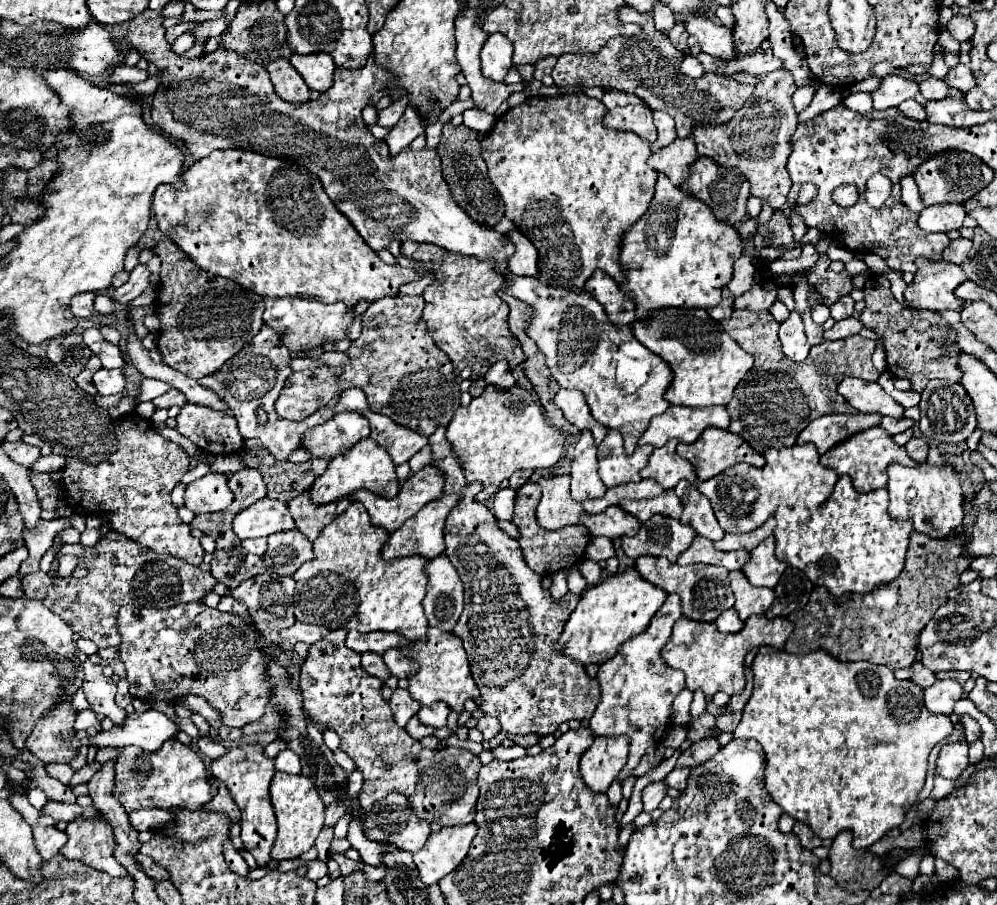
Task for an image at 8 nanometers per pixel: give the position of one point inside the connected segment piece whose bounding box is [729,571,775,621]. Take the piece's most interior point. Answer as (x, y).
(751, 600)

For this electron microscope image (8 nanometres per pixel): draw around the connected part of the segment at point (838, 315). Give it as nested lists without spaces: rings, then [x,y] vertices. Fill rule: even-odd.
[[[851,295],[841,297],[837,303],[831,305],[831,317],[833,317],[835,321],[841,321],[841,319],[851,317],[851,315],[853,315],[853,305],[855,305],[855,301],[853,301]]]

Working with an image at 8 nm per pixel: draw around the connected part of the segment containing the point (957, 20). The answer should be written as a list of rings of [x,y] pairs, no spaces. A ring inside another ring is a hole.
[[[961,14],[954,15],[946,26],[950,35],[959,43],[970,40],[975,32],[972,19]]]

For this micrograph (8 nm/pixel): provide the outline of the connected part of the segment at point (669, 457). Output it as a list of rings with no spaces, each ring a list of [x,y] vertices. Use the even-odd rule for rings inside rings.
[[[669,441],[667,445],[655,449],[653,455],[649,457],[647,467],[641,471],[641,477],[643,479],[655,479],[665,489],[673,489],[681,479],[685,479],[693,485],[697,479],[695,469],[689,461],[685,461],[681,455],[675,453],[677,443],[679,441]]]

